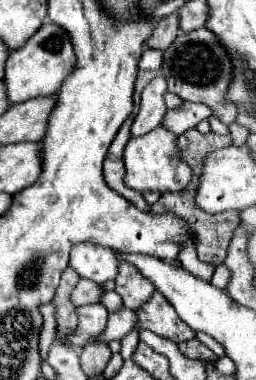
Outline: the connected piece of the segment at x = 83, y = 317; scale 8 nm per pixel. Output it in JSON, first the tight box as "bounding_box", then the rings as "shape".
{"bounding_box":[70,305,108,347],"shape":[[[84,305],[84,307],[78,307],[76,313],[78,313],[80,323],[78,323],[76,333],[72,333],[70,341],[76,347],[84,347],[92,337],[102,333],[108,321],[108,311],[104,305]]]}

